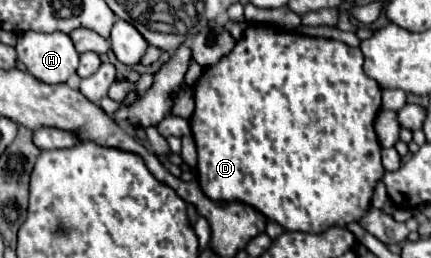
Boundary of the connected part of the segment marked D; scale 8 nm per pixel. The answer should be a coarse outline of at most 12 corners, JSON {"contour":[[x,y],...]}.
{"contour":[[251,25],[195,83],[197,177],[287,231],[383,177],[357,47]]}

